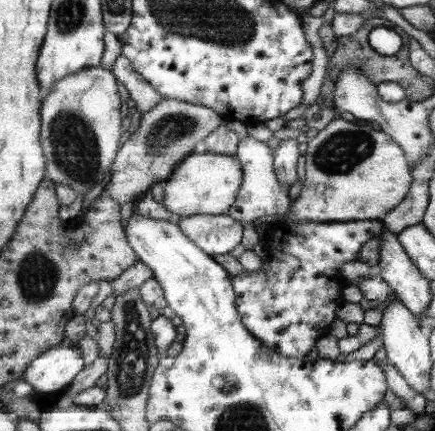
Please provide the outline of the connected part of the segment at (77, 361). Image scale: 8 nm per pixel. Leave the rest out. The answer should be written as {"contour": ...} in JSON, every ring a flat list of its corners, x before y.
{"contour":[[59,344,34,359,23,377,34,390,58,398,84,370,84,357,76,345]]}

